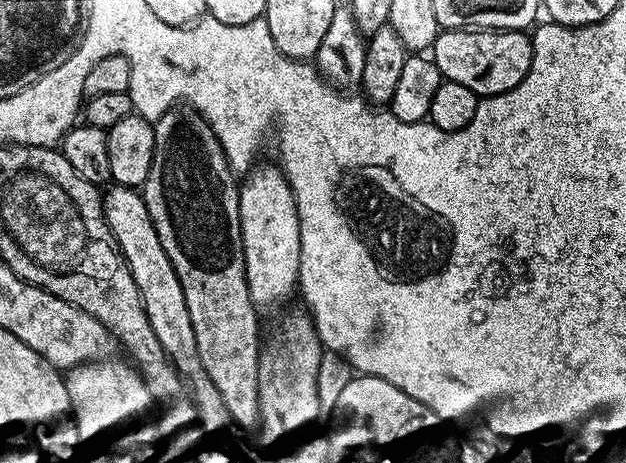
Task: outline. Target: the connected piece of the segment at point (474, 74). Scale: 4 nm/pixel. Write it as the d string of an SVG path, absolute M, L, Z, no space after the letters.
M445 29L436 37L430 50L430 60L435 63L441 78L445 81L462 83L462 87L470 87L477 98L493 97L499 93L513 89L522 83L526 77L526 71L530 69L532 62L532 38L527 32L518 29Z

